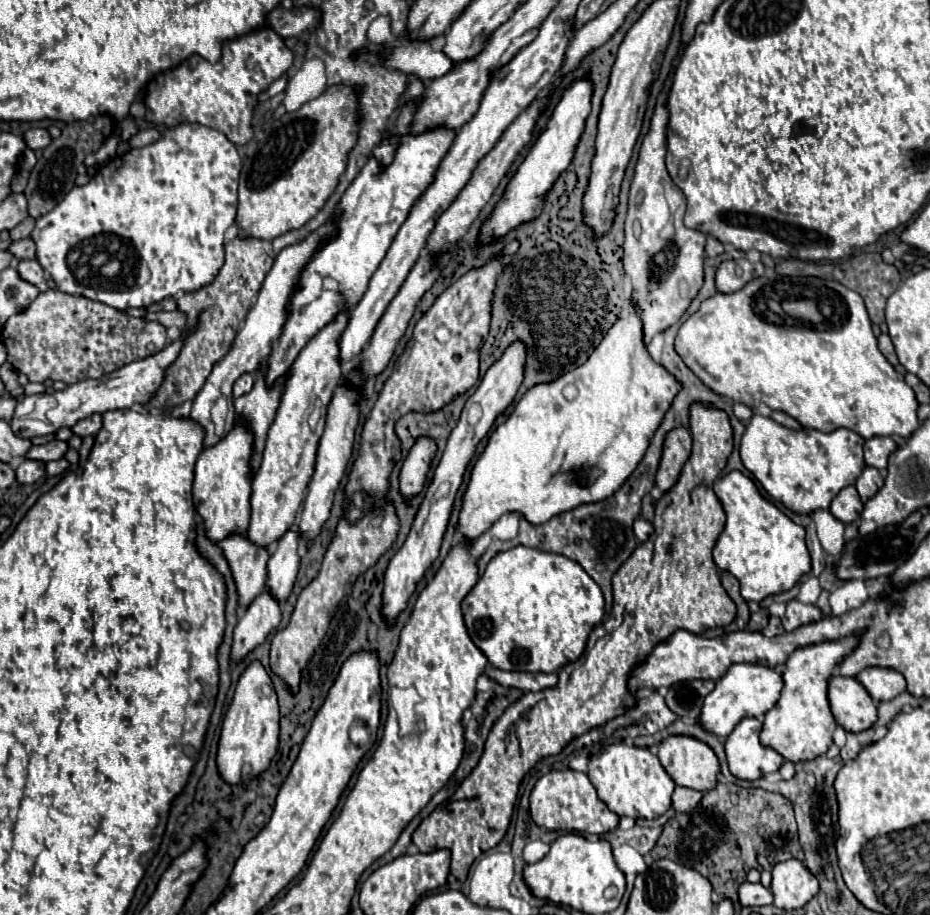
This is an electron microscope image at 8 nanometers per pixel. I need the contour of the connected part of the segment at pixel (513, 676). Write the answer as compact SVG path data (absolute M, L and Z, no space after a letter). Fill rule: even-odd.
M497 667L485 669L485 675L499 685L517 687L521 691L541 691L545 687L553 687L557 683L557 673L523 673L523 671L501 671Z

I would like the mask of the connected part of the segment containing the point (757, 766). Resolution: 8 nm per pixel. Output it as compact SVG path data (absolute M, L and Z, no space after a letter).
M747 717L737 723L731 735L725 741L725 755L729 763L729 771L737 779L755 781L767 773L773 773L781 767L783 759L777 751L763 747L759 743L761 721L755 717Z

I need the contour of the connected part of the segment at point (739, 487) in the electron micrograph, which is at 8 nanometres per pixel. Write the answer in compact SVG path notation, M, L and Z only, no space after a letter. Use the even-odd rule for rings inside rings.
M731 471L713 483L713 491L727 513L725 529L713 549L713 561L721 571L729 571L737 577L745 601L763 601L769 595L789 591L801 575L811 571L805 529L767 501L753 479L741 471Z

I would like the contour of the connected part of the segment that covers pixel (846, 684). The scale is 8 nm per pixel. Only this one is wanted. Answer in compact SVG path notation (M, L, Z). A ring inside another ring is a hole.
M831 677L827 697L837 725L841 725L845 731L859 733L877 721L877 707L873 699L853 677Z

